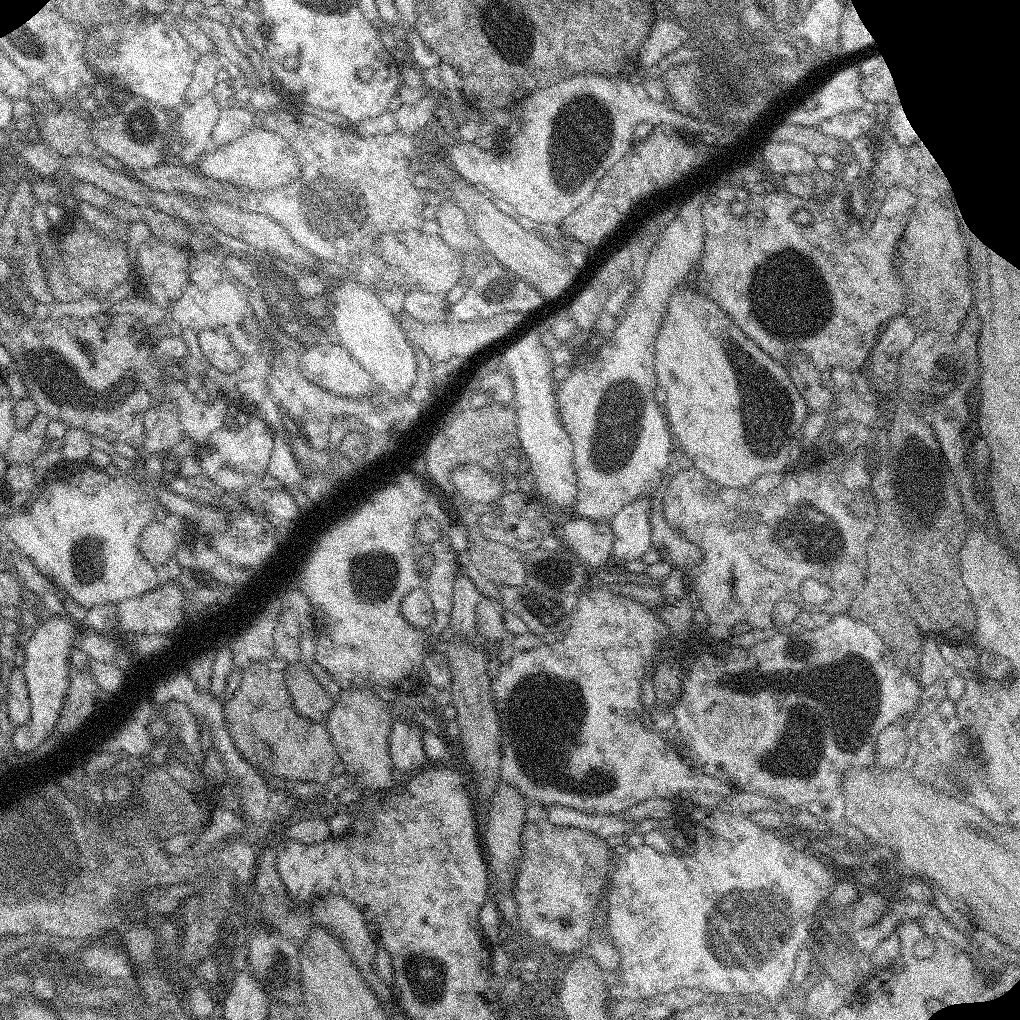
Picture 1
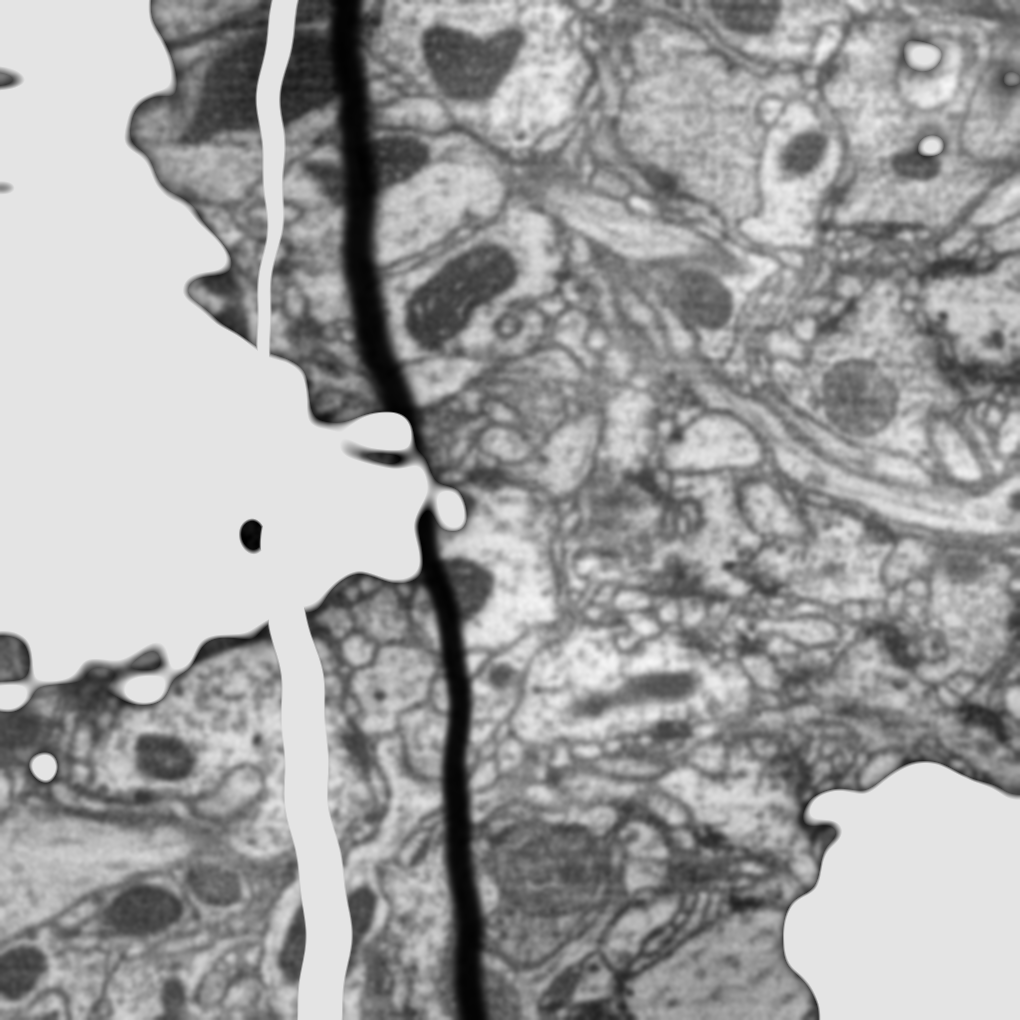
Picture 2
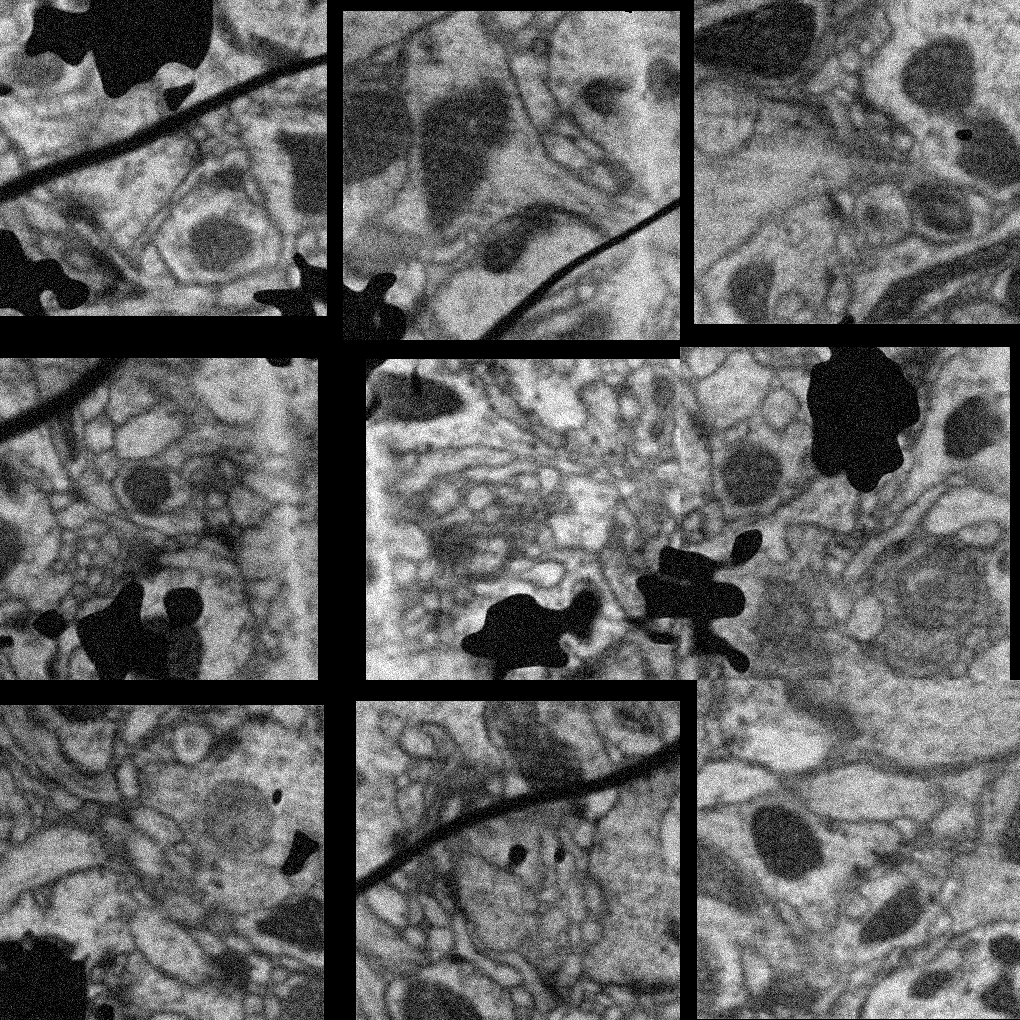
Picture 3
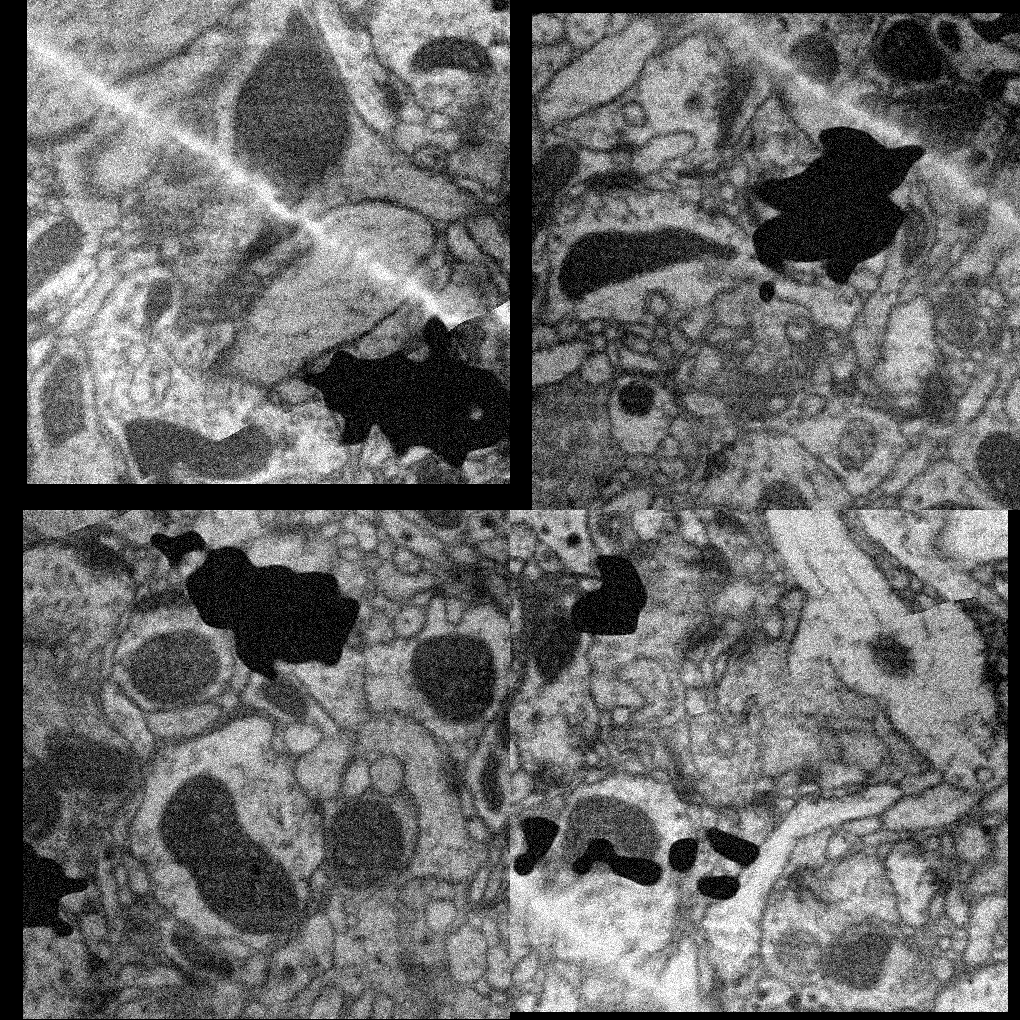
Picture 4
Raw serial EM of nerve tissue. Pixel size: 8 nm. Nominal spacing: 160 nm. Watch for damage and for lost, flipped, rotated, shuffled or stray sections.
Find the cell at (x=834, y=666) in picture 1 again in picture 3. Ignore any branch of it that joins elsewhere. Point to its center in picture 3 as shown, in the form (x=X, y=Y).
(x=302, y=29)

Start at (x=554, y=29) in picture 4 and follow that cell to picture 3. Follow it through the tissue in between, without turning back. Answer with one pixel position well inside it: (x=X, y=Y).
(x=248, y=511)

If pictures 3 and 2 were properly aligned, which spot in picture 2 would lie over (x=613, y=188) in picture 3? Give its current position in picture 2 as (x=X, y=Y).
(x=461, y=120)

